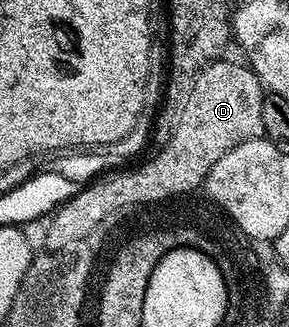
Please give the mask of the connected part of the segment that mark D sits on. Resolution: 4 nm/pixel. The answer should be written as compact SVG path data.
M227 60L212 61L201 70L203 77L199 77L199 85L195 85L195 97L191 97L191 105L187 105L187 113L183 114L178 133L175 133L174 141L171 141L158 160L144 160L132 169L116 168L114 171L104 172L90 183L84 184L79 193L50 214L47 221L51 221L47 225L48 250L58 250L81 239L96 226L99 218L116 206L164 197L167 193L189 189L195 182L206 181L213 163L217 163L221 155L229 155L233 147L264 136L263 84L259 82L259 76L252 71L250 65L242 60Z

